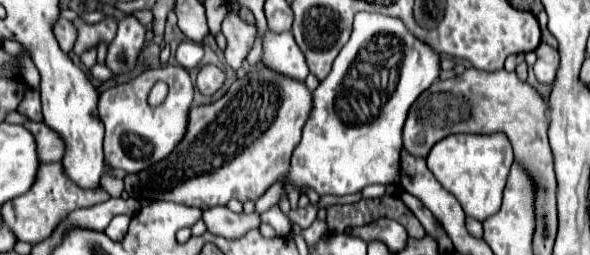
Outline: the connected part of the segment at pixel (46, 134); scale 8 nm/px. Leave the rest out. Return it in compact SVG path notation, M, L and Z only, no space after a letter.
M24 122L24 126L36 140L36 154L38 154L40 162L60 162L62 160L64 144L60 142L60 136L56 136L56 132L46 128L44 122L40 122L40 124Z

